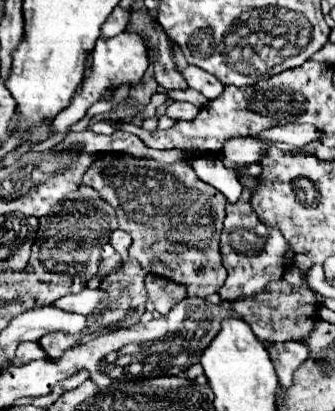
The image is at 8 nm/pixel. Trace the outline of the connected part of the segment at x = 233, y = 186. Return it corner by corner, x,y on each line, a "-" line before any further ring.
202,155
202,157
190,159
188,165
194,169
194,173
196,173
202,181
206,181
208,185
212,185
212,187
216,187
218,191
222,191
230,203
238,201
238,197
240,197
240,193
242,193
242,187
240,187
240,183
238,183
238,175
236,175
234,171
226,169
224,163
222,163
222,159

